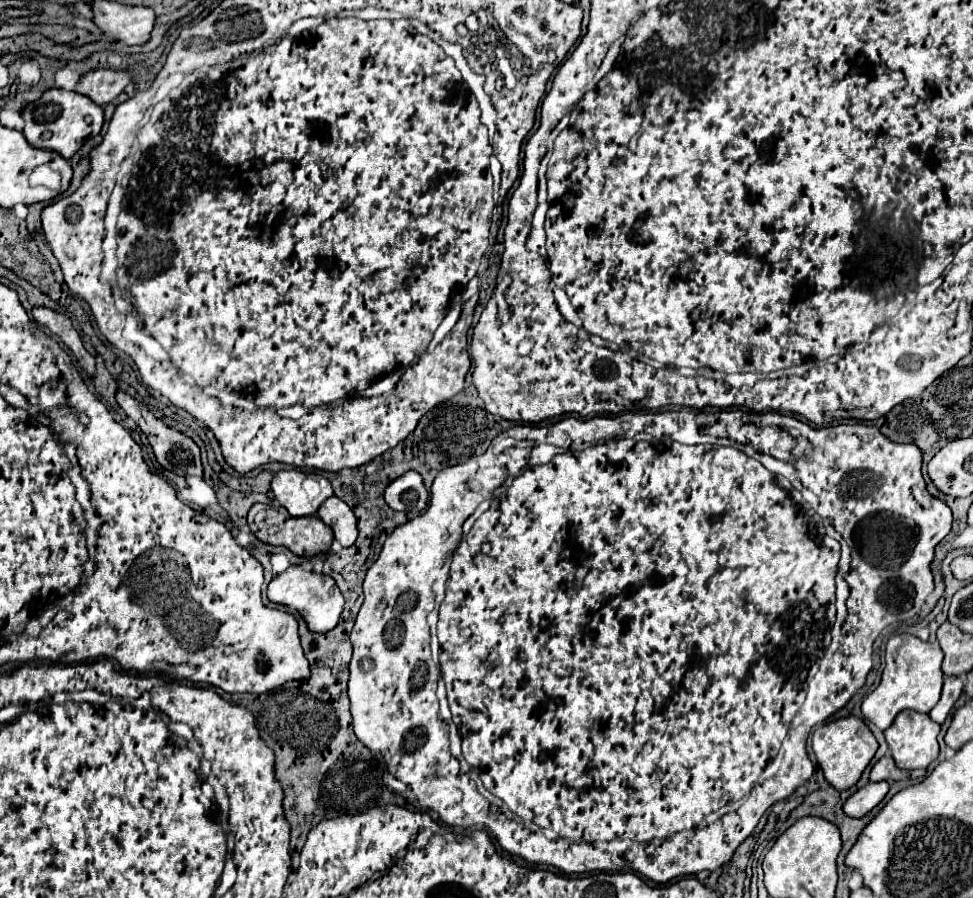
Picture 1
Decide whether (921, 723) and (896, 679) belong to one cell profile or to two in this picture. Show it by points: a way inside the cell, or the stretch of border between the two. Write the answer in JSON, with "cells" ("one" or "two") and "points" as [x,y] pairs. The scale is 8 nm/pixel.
{"cells":"two","points":[[884,731],[891,726],[897,714],[903,710],[911,709],[917,712],[928,713]]}

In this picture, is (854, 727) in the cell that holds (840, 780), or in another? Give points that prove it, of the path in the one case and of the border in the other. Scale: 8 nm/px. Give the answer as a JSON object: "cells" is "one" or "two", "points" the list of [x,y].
{"cells":"one","points":[[837,746]]}

